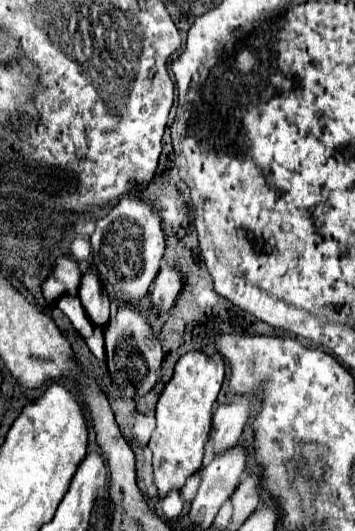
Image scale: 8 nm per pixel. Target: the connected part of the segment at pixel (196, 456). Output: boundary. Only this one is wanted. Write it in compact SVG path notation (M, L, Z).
M191 350L183 354L175 366L173 378L161 392L157 402L157 428L153 434L153 470L157 496L165 496L171 490L181 490L187 476L201 468L203 446L209 440L213 404L225 378L225 362L219 354L203 354Z

